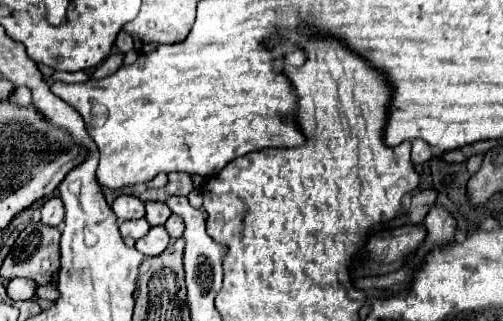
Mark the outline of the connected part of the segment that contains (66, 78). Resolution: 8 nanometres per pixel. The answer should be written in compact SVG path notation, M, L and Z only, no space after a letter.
M55 72L53 80L61 80L61 82L85 82L85 80L89 80L89 74L85 74L85 72Z

